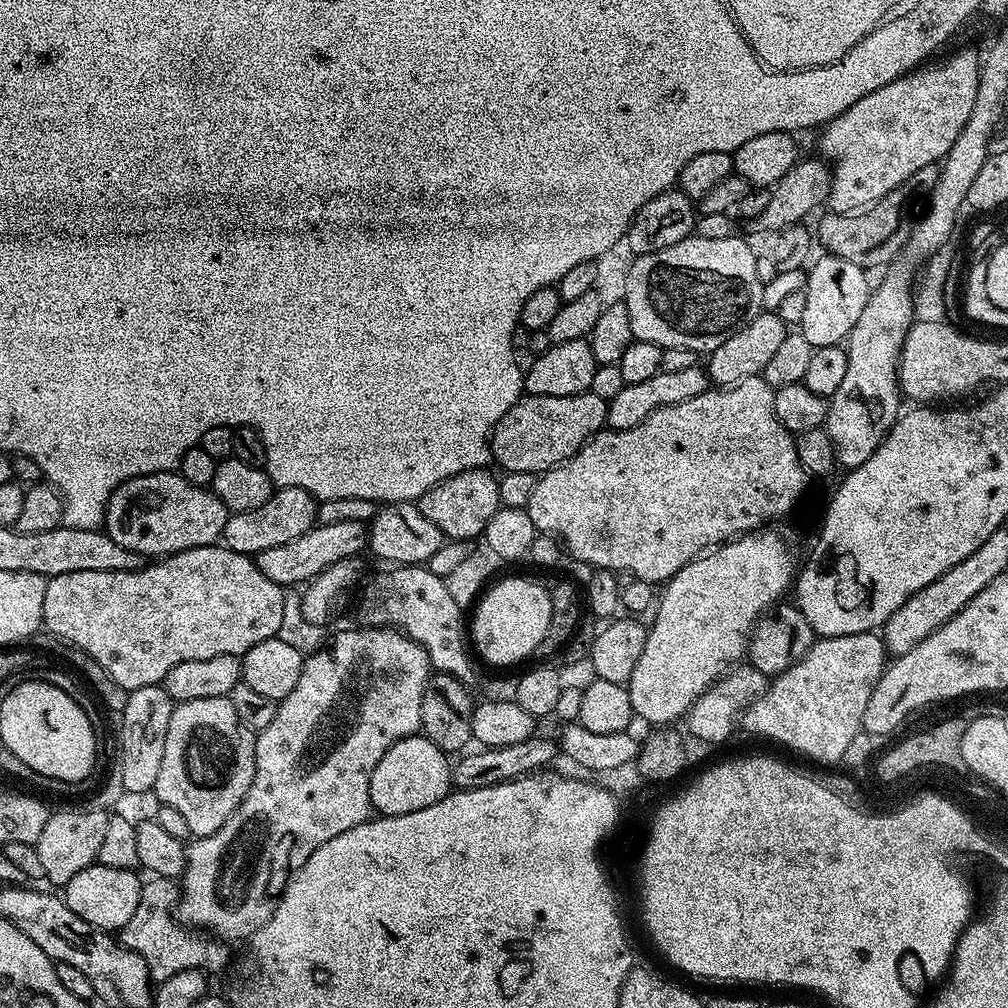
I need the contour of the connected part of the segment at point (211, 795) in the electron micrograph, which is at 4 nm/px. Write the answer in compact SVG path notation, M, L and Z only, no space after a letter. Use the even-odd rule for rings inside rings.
M223 696L222 698L198 698L194 702L182 702L176 704L172 709L172 717L170 718L170 730L166 730L166 751L162 754L162 770L158 770L158 782L155 786L156 797L160 799L161 804L166 806L174 806L174 810L178 810L178 814L182 814L182 818L186 818L186 826L190 826L192 836L209 836L214 834L226 822L226 818L230 818L230 814L234 814L234 810L242 802L242 798L246 798L246 794L250 790L250 786L254 782L254 774L256 773L256 738L253 732L248 729L242 722L242 718L238 718L237 711L234 710L231 699Z

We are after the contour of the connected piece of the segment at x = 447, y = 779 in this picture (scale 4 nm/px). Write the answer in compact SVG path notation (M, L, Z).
M422 734L394 742L394 746L382 754L382 762L374 766L374 774L370 774L370 802L381 816L401 816L414 810L426 810L426 806L434 806L434 802L447 796L453 788L449 753L434 746L434 742Z

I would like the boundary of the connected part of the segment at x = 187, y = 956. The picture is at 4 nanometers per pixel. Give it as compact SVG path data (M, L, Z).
M152 876L143 881L138 910L122 930L124 947L134 950L146 962L153 981L159 982L179 974L181 970L200 970L205 974L227 969L228 948L225 941L180 923L174 909L178 903L178 884L166 876Z

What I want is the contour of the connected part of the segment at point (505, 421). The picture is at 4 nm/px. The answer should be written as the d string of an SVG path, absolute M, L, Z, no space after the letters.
M591 391L579 392L573 396L529 396L521 395L518 403L510 406L492 432L490 447L492 460L501 464L504 472L534 472L543 474L564 460L569 460L576 451L583 448L597 432L608 423L608 401Z

